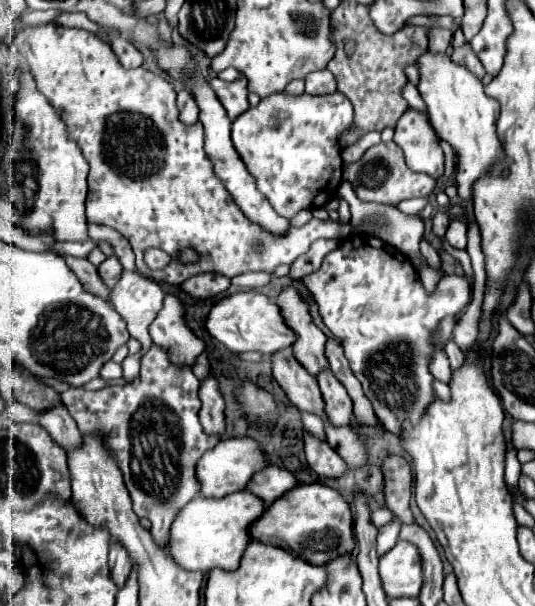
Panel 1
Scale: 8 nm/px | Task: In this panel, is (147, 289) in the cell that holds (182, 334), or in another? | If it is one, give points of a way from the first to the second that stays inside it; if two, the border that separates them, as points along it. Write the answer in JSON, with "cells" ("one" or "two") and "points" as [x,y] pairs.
{"cells":"two","points":[[154,345],[151,335],[148,335],[148,325],[155,320],[156,313],[159,313],[159,310],[163,307],[163,300],[167,291]]}

